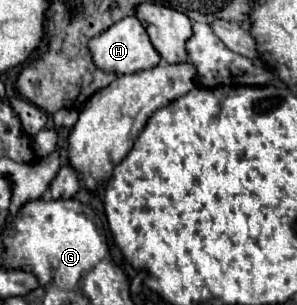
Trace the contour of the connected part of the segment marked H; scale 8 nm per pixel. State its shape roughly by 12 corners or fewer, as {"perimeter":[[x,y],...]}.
{"perimeter":[[122,18],[88,40],[102,72],[134,74],[160,62],[144,26]]}

